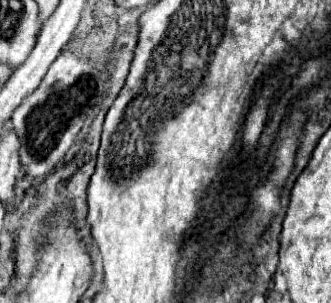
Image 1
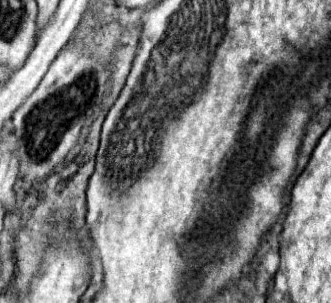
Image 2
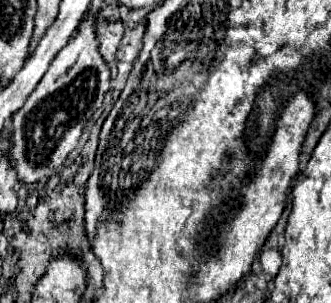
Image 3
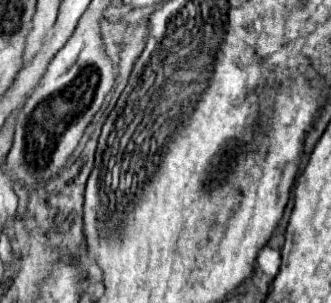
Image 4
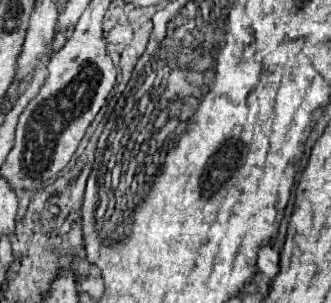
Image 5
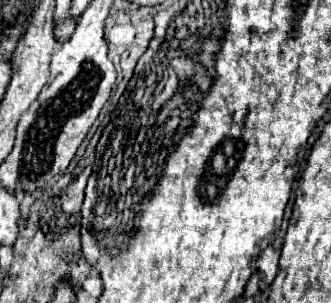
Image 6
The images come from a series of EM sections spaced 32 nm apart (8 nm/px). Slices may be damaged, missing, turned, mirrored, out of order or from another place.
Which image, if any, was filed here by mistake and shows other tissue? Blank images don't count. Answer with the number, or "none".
none

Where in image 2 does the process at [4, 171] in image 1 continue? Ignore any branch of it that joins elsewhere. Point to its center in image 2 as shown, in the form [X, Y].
[0, 168]

